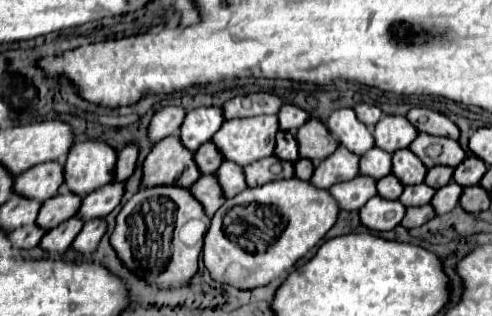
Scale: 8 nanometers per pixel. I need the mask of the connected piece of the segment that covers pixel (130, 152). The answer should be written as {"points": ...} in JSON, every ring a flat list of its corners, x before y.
{"points":[[127,143,121,151,119,151,119,159,117,159,117,177,115,181,125,181,133,175,135,165,137,165,137,157,139,157,139,147,133,143]]}

